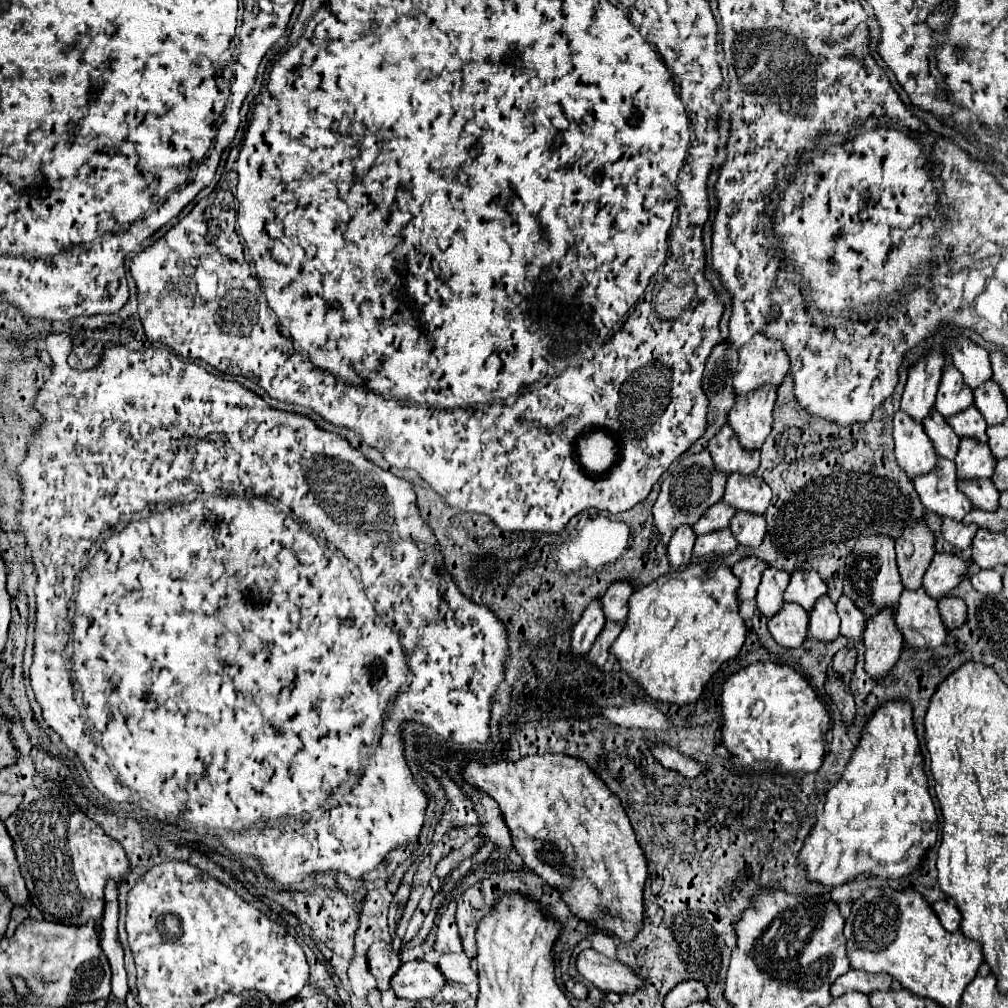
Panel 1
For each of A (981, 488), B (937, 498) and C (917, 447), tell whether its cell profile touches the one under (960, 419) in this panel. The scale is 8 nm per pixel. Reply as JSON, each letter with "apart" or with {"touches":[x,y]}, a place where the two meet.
{"A":"apart","B":"apart","C":"apart"}

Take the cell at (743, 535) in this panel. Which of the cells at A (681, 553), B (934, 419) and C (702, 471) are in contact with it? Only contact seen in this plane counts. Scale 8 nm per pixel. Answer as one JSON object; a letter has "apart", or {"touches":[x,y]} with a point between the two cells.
{"A":"apart","B":"apart","C":"apart"}

